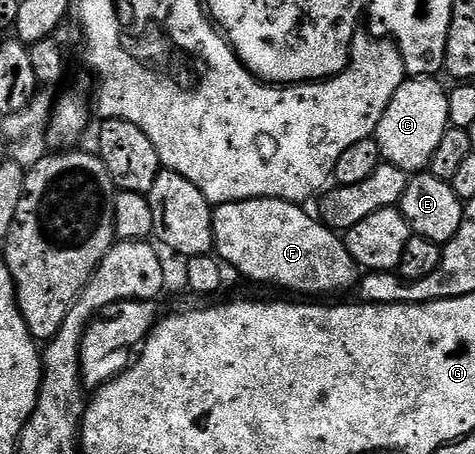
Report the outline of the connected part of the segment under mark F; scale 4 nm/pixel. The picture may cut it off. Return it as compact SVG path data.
M244 198L237 202L226 202L214 207L211 219L213 220L213 236L215 237L214 253L228 267L231 266L239 274L244 274L251 282L264 282L267 286L280 286L283 290L292 290L292 295L307 296L303 294L343 294L346 290L354 291L361 278L360 267L356 266L353 256L349 252L346 241L329 226L324 226L322 221L314 213L306 214L302 205L294 202L286 202L280 198Z

